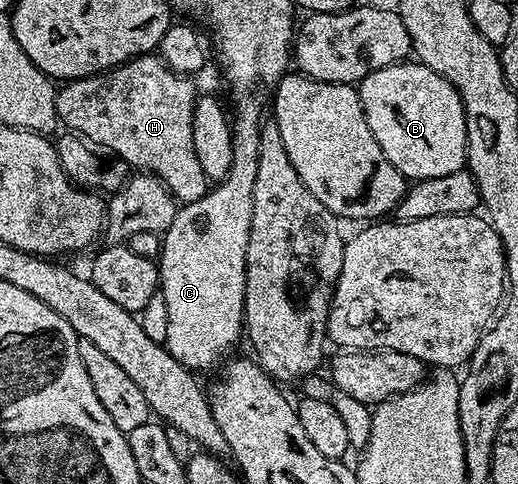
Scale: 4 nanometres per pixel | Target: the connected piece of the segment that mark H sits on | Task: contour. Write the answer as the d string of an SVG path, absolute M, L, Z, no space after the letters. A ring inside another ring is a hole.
M160 56L132 57L104 73L92 73L90 77L79 77L76 81L62 84L57 89L57 120L66 130L85 138L94 146L102 150L110 149L113 152L110 154L116 160L124 161L126 166L137 171L154 173L172 191L178 202L194 201L209 192L211 182L203 175L199 159L195 159L191 119L199 90L189 81L192 80L186 74L170 69Z

